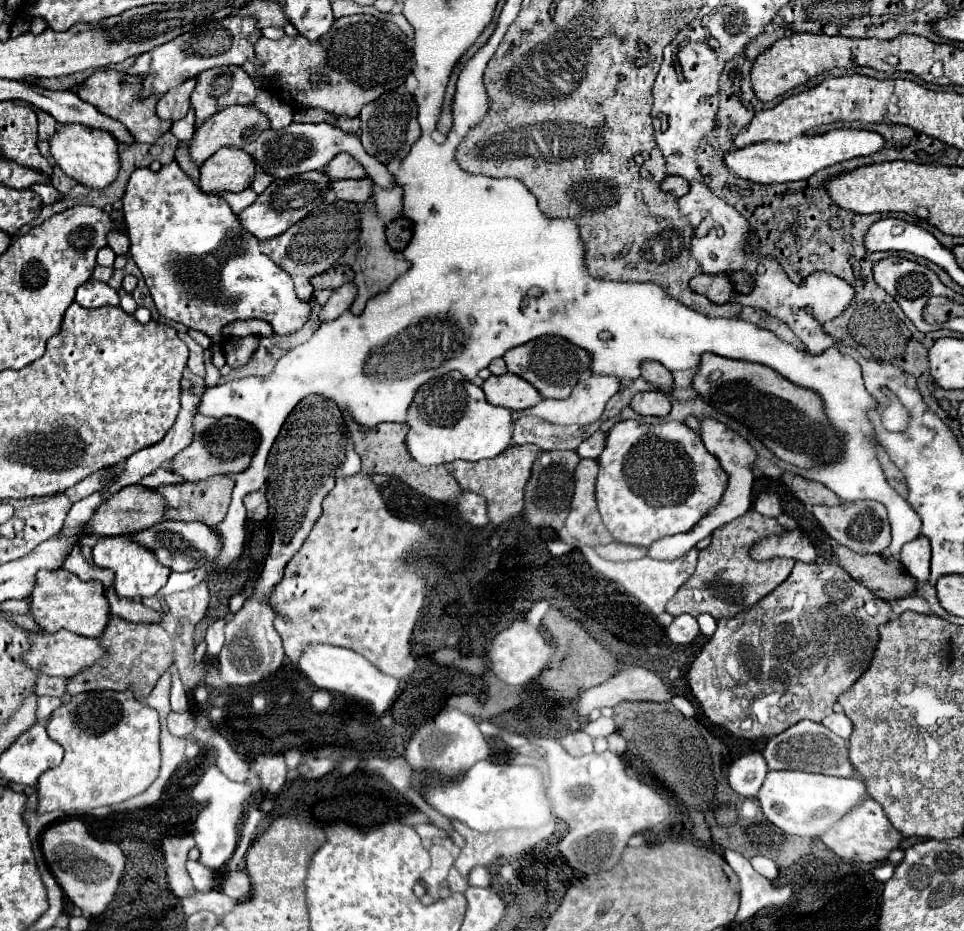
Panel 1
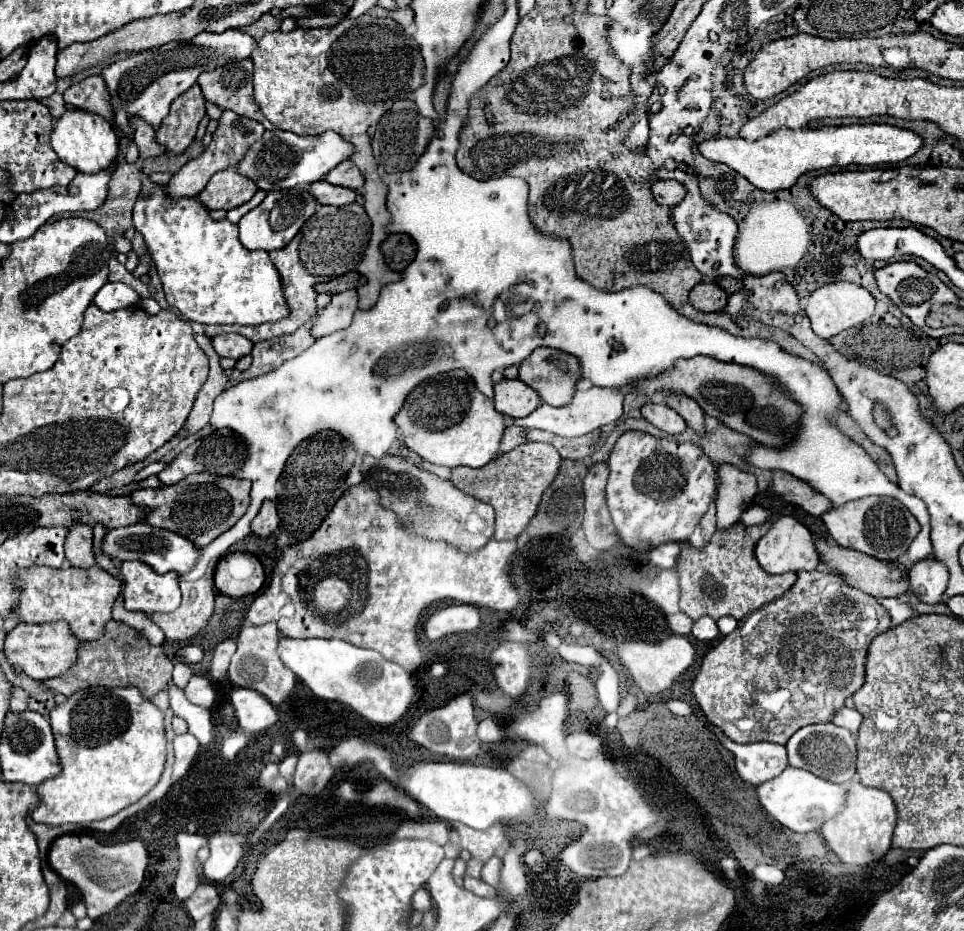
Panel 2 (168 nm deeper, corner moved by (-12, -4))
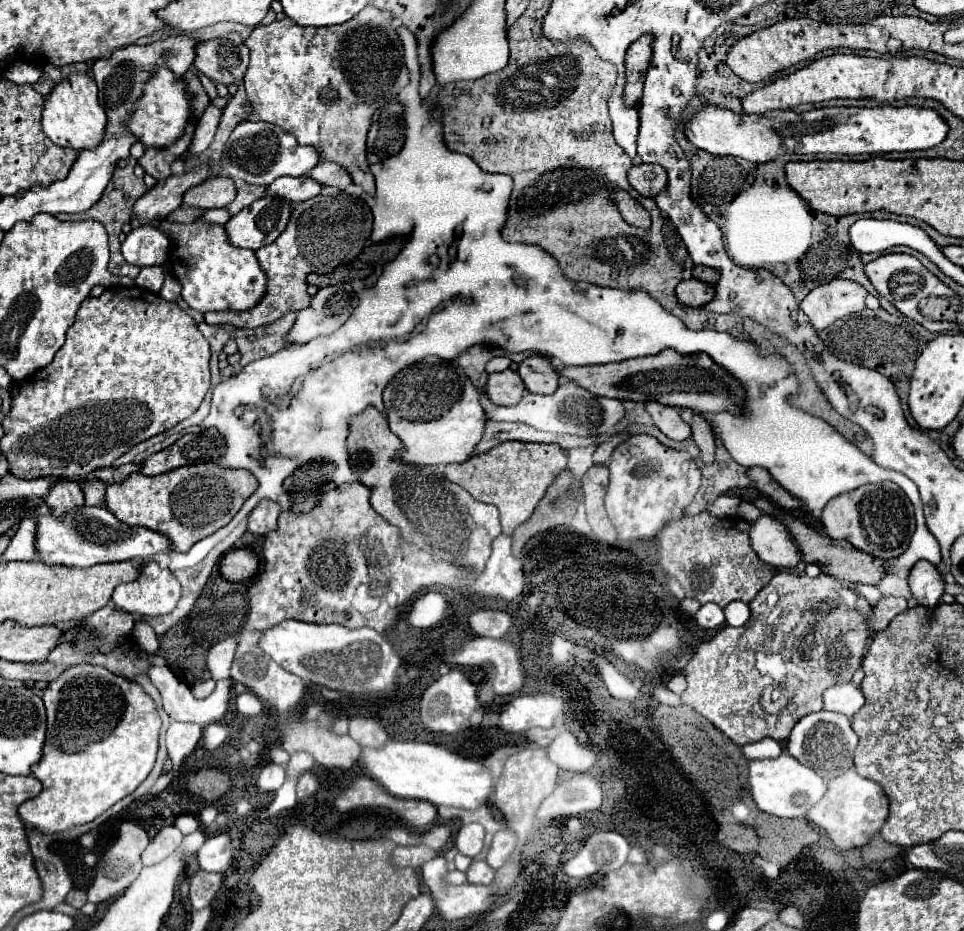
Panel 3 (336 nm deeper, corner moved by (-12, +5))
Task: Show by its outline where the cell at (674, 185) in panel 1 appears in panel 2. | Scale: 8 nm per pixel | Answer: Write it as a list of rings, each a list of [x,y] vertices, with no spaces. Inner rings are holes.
[[[672,179],[654,181],[650,189],[652,189],[652,195],[654,195],[656,203],[660,203],[660,205],[674,207],[676,203],[680,203],[680,199],[684,199],[684,187],[680,187],[680,183],[676,183]]]

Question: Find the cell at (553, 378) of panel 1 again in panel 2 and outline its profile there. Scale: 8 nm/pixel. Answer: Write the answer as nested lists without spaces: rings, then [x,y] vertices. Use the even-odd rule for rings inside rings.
[[[538,347],[520,365],[520,379],[532,387],[544,403],[562,407],[572,401],[574,385],[580,379],[580,363],[564,351]]]

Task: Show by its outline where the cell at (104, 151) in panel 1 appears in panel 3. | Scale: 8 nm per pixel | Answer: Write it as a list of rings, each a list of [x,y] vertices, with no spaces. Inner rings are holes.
[[[84,72],[84,74],[70,74],[64,78],[52,94],[46,98],[44,112],[42,112],[42,128],[44,134],[62,148],[74,148],[74,150],[88,150],[88,146],[96,146],[100,142],[100,134],[104,134],[106,126],[106,114],[104,108],[98,102],[98,88],[94,78]]]

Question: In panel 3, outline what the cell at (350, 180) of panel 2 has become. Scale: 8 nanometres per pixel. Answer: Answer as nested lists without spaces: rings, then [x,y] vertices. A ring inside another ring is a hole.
[[[320,162],[316,168],[310,170],[310,178],[316,178],[316,182],[338,190],[344,190],[346,186],[352,184],[350,174],[342,166],[336,166],[334,162]]]

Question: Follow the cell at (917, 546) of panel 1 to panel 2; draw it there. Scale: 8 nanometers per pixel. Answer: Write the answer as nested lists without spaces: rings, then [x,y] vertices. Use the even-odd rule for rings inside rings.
[[[924,559],[910,569],[908,579],[910,591],[922,603],[940,603],[948,583],[948,571],[938,559]]]

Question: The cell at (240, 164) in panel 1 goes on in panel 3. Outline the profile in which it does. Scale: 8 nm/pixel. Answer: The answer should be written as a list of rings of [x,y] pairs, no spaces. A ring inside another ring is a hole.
[[[212,176],[184,194],[184,204],[192,208],[224,208],[236,198],[236,184],[228,176]]]

